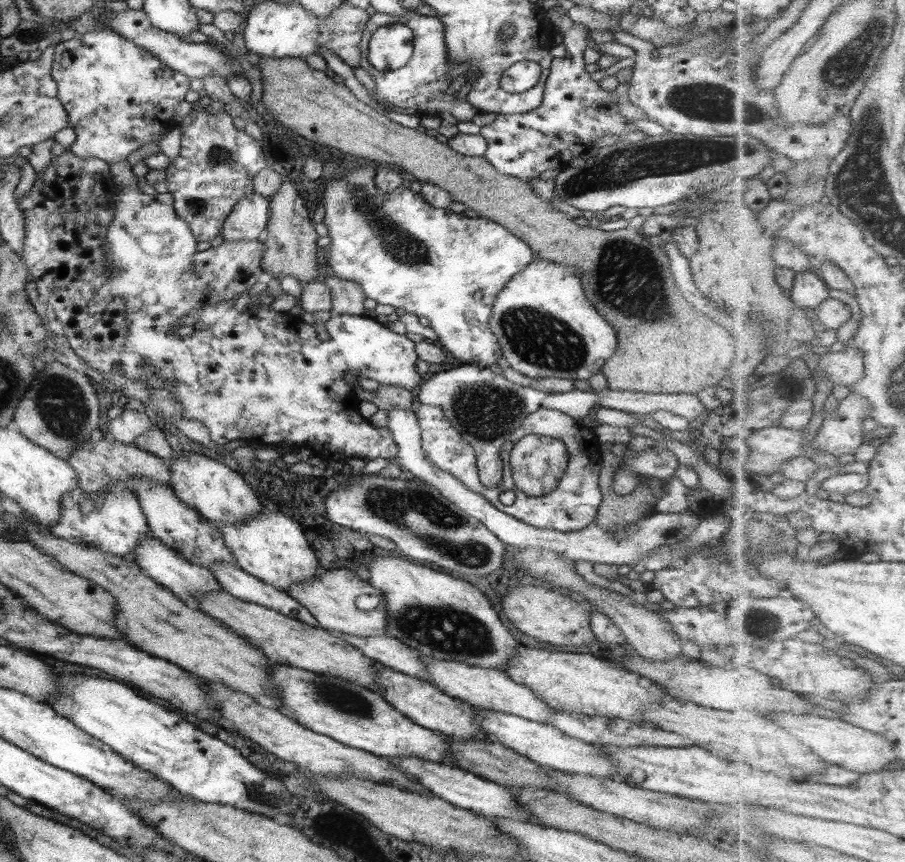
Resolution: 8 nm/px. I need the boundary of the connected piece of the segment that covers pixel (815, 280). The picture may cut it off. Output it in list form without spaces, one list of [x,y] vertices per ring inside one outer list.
[[[816,270],[798,273],[795,287],[790,292],[795,305],[810,307],[814,312],[830,299],[831,286]]]

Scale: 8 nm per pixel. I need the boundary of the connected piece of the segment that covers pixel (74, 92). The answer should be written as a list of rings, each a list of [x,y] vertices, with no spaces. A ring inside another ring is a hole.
[[[93,28],[83,36],[59,43],[53,50],[51,76],[57,83],[57,97],[67,112],[69,127],[76,132],[76,140],[68,150],[77,158],[100,158],[109,165],[126,160],[144,144],[158,144],[178,124],[186,109],[184,98],[191,90],[190,80],[109,28]]]

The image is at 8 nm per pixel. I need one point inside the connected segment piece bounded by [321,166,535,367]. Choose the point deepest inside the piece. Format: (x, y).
(448, 267)

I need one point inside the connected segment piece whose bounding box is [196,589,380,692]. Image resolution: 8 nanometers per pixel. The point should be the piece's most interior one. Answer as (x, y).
(285, 640)

